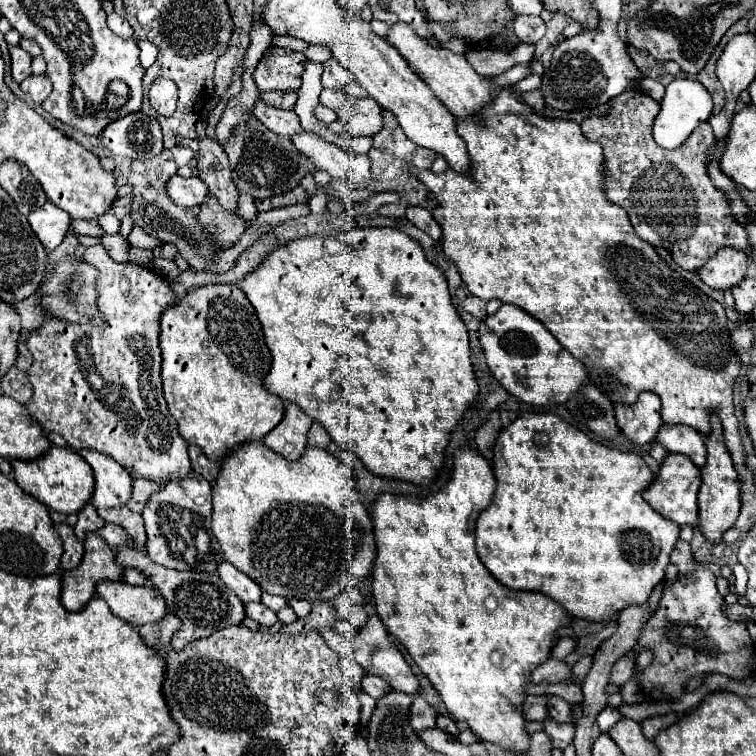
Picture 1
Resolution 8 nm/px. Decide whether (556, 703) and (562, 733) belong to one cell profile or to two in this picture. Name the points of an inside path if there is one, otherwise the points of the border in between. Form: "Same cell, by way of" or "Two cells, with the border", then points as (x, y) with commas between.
Two cells, with the border (549, 717), (551, 717), (555, 722), (572, 722)

